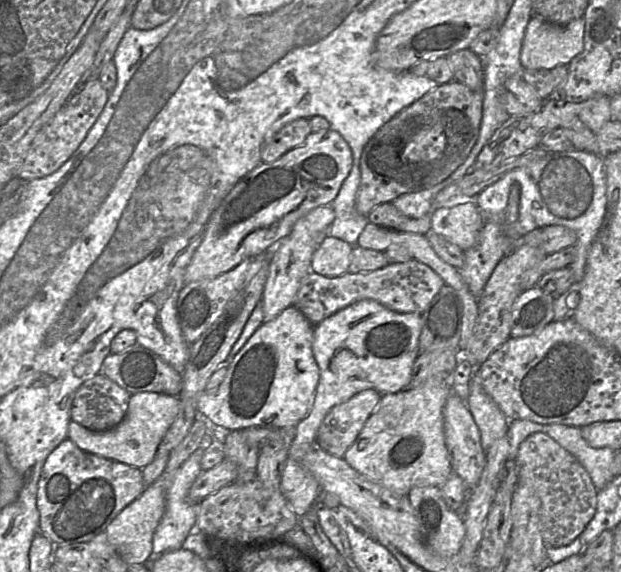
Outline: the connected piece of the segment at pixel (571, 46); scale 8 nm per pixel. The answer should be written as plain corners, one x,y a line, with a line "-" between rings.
532,16
523,39
520,54
524,70
552,69
559,65
568,65
583,50
585,22
578,18
566,25
552,24
540,16

